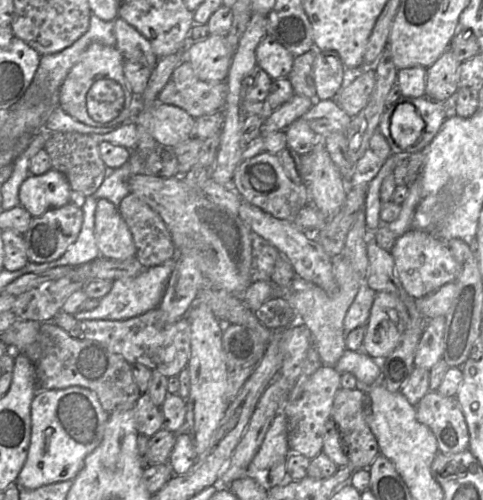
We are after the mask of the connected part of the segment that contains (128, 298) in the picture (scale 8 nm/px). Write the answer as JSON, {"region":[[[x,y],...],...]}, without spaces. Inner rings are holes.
{"region":[[[156,265],[145,268],[135,277],[116,280],[110,292],[99,300],[91,310],[74,314],[74,317],[84,321],[123,322],[138,317],[148,311],[158,308],[171,275],[170,265]]]}

